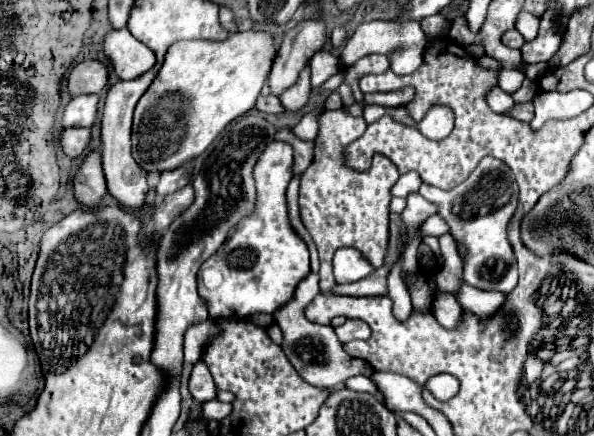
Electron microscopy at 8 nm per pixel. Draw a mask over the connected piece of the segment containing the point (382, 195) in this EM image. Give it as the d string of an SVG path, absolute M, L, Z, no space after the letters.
M343 107L335 111L325 111L319 117L319 135L315 139L313 163L301 177L301 219L319 249L319 277L323 293L327 293L335 285L331 259L335 249L343 245L359 249L375 267L383 265L389 227L389 189L399 179L399 169L385 155L375 155L367 171L355 171L349 165L345 165L345 147L357 141L365 129L365 119L349 115Z

